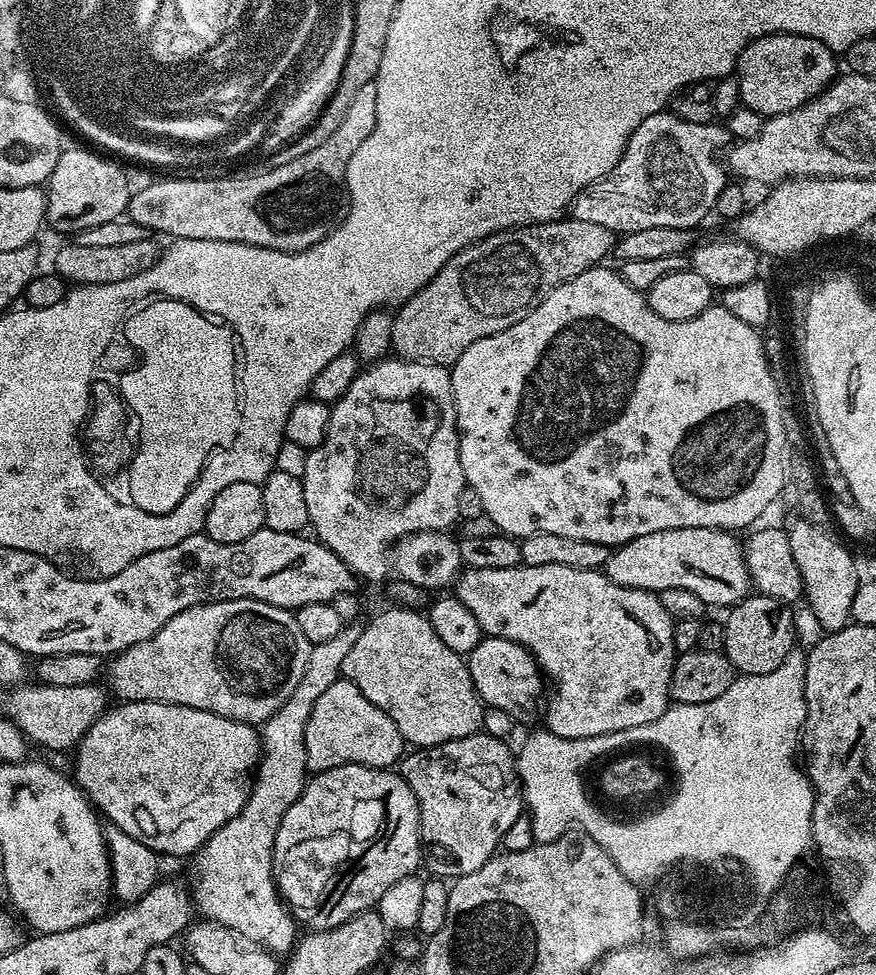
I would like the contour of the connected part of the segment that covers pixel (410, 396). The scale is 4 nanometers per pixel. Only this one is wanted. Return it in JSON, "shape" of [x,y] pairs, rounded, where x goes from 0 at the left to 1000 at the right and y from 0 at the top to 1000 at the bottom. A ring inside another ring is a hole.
{"shape":[[[439,367],[419,374],[400,392],[400,400],[390,404],[378,415],[379,424],[372,441],[369,455],[355,461],[348,470],[348,484],[346,486],[347,506],[349,507],[349,523],[352,535],[360,553],[371,558],[412,596],[438,595],[445,591],[445,563],[453,554],[474,546],[495,544],[506,546],[515,543],[526,532],[525,509],[532,504],[527,474],[525,473],[525,444],[521,441],[521,422],[516,411],[516,384],[508,374],[483,373],[476,369],[458,369],[455,367]]]}

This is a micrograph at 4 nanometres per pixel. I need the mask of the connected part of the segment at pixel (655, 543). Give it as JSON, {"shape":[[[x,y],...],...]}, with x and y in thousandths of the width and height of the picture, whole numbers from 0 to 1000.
{"shape":[[[775,542],[733,548],[719,556],[700,561],[687,584],[705,601],[752,608],[775,601],[792,605],[806,622],[845,618],[856,607],[856,592],[846,555],[824,542]]]}

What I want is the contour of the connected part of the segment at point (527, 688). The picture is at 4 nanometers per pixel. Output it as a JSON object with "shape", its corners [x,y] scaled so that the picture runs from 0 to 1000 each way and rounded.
{"shape":[[[553,652],[532,676],[543,711],[556,725],[578,728],[578,732],[587,736],[605,733],[615,722],[618,725],[619,715],[623,710],[623,697],[612,676],[595,661],[567,652]]]}

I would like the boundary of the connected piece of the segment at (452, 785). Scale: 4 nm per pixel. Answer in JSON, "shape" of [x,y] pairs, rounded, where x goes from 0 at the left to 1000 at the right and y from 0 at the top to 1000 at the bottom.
{"shape":[[[549,749],[542,751],[539,755],[532,757],[523,757],[514,761],[505,761],[499,767],[476,767],[467,770],[459,779],[459,795],[461,801],[468,806],[468,810],[473,810],[473,818],[477,823],[477,831],[479,832],[479,859],[485,867],[494,866],[498,870],[511,874],[511,878],[516,881],[516,886],[502,886],[498,890],[497,897],[502,901],[519,901],[522,898],[531,898],[541,892],[549,890],[556,882],[567,877],[568,871],[575,865],[575,856],[578,851],[582,851],[582,847],[587,847],[587,843],[591,843],[591,839],[599,832],[598,813],[596,811],[596,801],[589,791],[589,779],[587,771],[580,768],[581,764],[574,759],[557,754],[556,751]]]}

